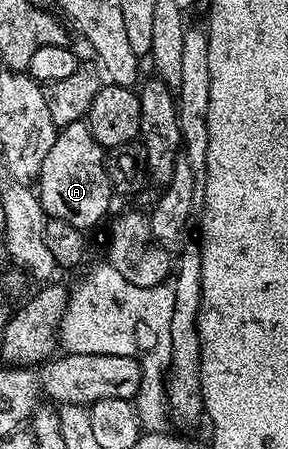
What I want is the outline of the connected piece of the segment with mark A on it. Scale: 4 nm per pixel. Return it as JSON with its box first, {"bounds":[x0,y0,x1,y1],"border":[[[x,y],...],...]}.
{"bounds":[35,121,115,232],"border":[[[88,121],[67,124],[57,131],[55,144],[43,160],[40,178],[35,191],[49,218],[58,218],[82,232],[89,229],[109,210],[109,201],[115,198],[108,180],[107,150],[96,142]]]}

